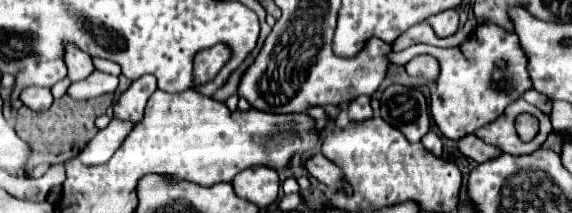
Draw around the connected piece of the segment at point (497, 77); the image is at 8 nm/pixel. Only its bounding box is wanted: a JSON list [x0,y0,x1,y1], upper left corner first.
[388,23,532,141]

